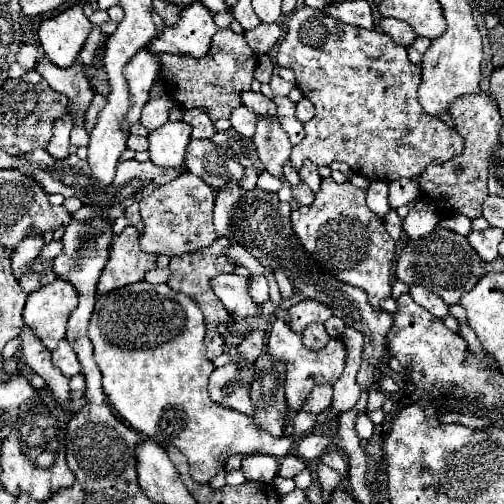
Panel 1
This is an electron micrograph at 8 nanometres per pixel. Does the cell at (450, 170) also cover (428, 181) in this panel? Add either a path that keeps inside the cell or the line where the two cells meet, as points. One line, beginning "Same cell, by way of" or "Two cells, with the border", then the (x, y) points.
Same cell, by way of (437, 171)

